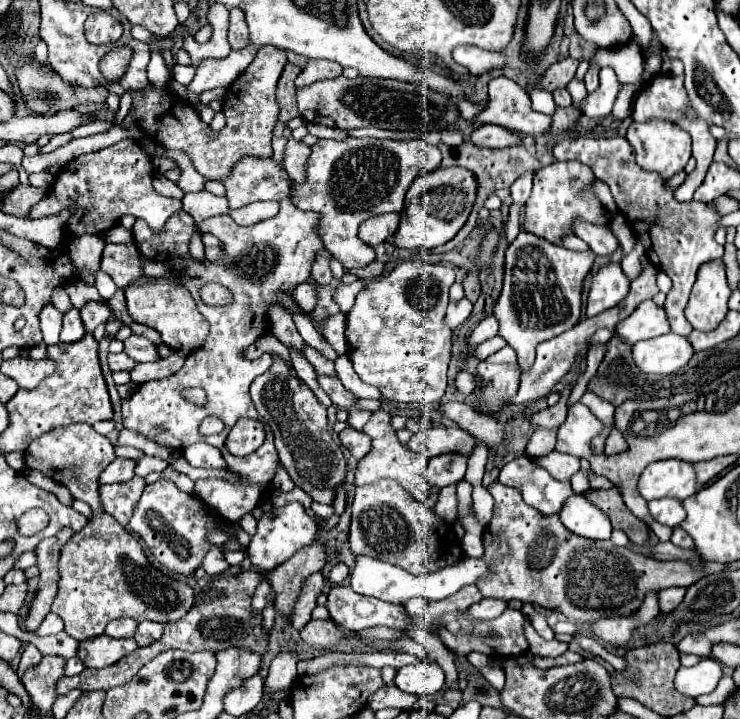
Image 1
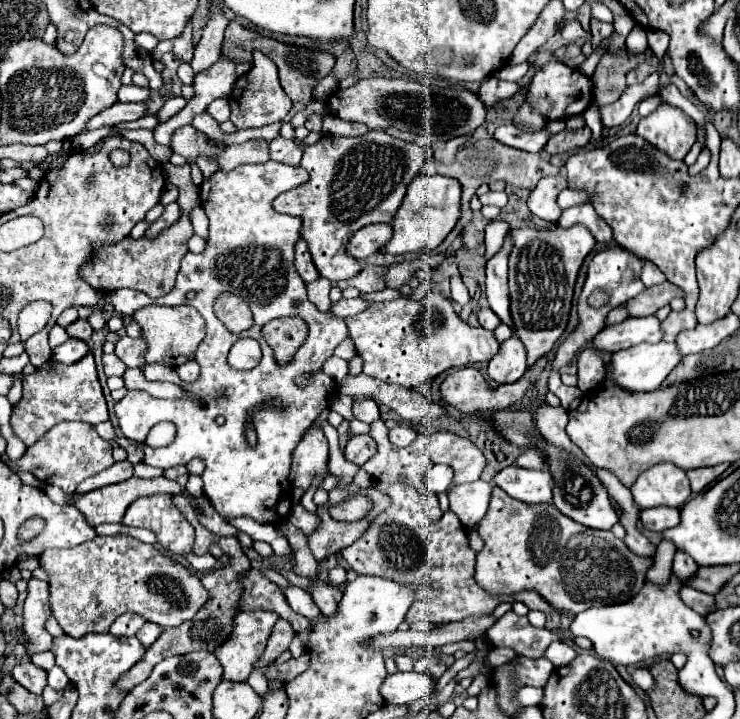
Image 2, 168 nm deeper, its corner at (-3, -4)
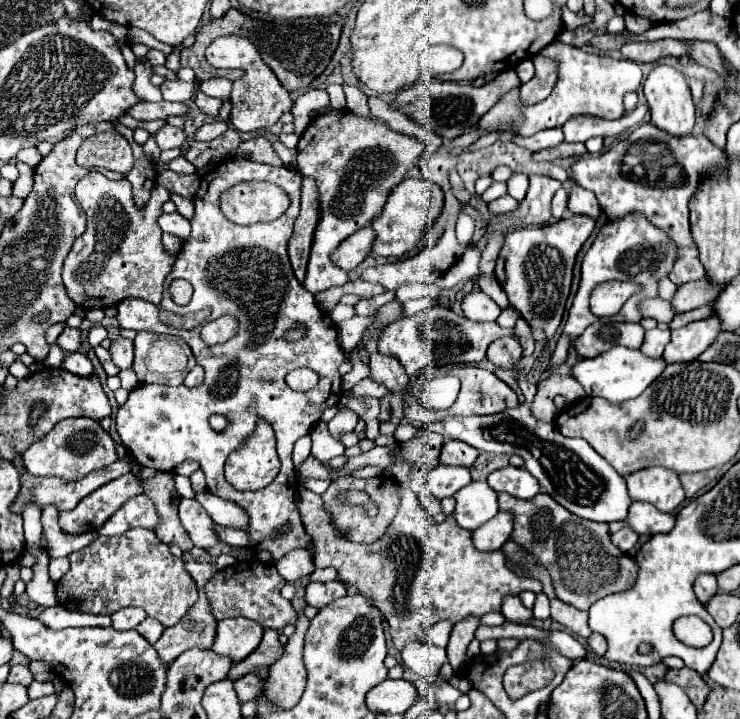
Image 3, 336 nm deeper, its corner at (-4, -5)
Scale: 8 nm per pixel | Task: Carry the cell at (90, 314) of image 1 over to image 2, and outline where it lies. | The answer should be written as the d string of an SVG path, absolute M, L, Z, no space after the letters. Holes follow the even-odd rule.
M78 318L76 322L72 322L72 324L66 328L66 332L68 332L70 338L80 338L80 340L88 342L90 336L92 336L92 326L88 324L88 320Z

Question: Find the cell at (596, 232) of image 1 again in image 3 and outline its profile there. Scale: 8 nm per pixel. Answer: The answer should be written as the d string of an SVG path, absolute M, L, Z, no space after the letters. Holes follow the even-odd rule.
M571 183L569 189L569 213L573 215L589 215L593 219L599 219L601 215L601 207L595 199L595 195L591 191L585 191L581 187L575 187L575 183Z

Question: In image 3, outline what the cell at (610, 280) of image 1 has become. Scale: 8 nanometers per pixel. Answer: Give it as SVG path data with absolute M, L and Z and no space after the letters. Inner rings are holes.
M627 215L625 219L607 223L599 231L597 239L593 241L591 249L587 251L587 255L581 263L581 285L573 299L573 305L569 309L569 319L563 329L563 333L571 339L571 345L589 325L599 321L599 317L595 317L589 311L589 295L597 283L617 279L617 281L631 281L631 283L641 285L641 291L627 299L621 313L613 315L615 321L639 323L641 315L637 311L637 303L647 297L657 297L657 281L659 281L659 277L667 275L671 271L671 267L673 267L673 245L669 243L669 237L663 231L657 231L657 227L653 227L647 219L641 219L641 215Z

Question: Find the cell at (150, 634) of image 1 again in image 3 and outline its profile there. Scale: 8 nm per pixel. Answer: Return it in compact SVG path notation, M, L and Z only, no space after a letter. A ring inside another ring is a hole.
M147 617L147 619L137 627L137 631L139 631L139 635L143 635L143 637L153 645L153 643L157 643L157 639L161 637L161 633L163 633L163 625L161 625L159 621Z

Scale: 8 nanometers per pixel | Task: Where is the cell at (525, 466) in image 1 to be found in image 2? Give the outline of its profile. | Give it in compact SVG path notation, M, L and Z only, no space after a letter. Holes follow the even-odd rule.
M508 466L494 476L494 484L516 500L540 504L552 500L552 476L548 472L534 472L520 466Z

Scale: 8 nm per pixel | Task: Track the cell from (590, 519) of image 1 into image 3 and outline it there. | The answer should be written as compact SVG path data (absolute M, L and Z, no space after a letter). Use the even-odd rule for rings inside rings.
M515 375L523 391L525 401L513 409L505 409L495 415L471 415L471 417L449 417L439 423L429 425L427 429L439 433L445 439L459 439L469 443L479 451L489 453L507 453L519 455L525 459L525 469L539 481L541 491L553 495L553 499L563 505L567 511L589 521L625 521L631 497L627 495L625 479L593 451L585 439L565 437L557 431L555 425L535 419L531 413L531 403L537 393L535 385L529 385L525 375Z

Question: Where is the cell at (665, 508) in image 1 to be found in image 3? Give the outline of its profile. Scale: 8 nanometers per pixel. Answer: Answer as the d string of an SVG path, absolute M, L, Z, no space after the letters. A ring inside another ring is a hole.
M635 501L629 507L627 523L639 533L639 535L655 535L655 533L667 533L675 525L675 517L671 513L663 513L657 507L649 503Z

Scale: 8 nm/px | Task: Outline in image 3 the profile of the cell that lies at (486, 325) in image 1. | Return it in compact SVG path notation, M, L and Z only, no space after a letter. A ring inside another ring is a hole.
M475 291L475 293L469 293L465 299L463 299L463 313L467 319L473 319L473 321L495 321L501 313L499 305L487 297L483 291Z

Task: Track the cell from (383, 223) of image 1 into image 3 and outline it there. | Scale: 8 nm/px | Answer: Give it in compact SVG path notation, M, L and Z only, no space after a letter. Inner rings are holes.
M363 227L361 231L349 235L345 243L333 253L333 263L337 263L345 271L353 271L369 253L375 241L375 231L371 227Z

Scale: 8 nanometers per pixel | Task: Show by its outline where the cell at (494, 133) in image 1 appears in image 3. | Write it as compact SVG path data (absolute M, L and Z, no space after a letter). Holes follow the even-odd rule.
M545 129L545 131L539 131L531 137L521 137L517 133L511 135L511 141L519 147L525 147L529 149L531 153L535 151L541 151L541 149L549 149L549 147L555 147L557 143L563 141L563 131L561 129Z

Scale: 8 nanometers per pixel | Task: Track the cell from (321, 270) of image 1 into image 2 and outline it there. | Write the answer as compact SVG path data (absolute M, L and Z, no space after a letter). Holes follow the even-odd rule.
M300 238L298 242L296 242L296 260L294 260L294 266L296 266L296 272L300 274L300 278L304 280L304 282L314 282L316 278L318 278L318 270L316 270L316 266L314 266L314 262L312 262L312 258L310 258L310 252L308 252L308 246L306 246L306 242Z

